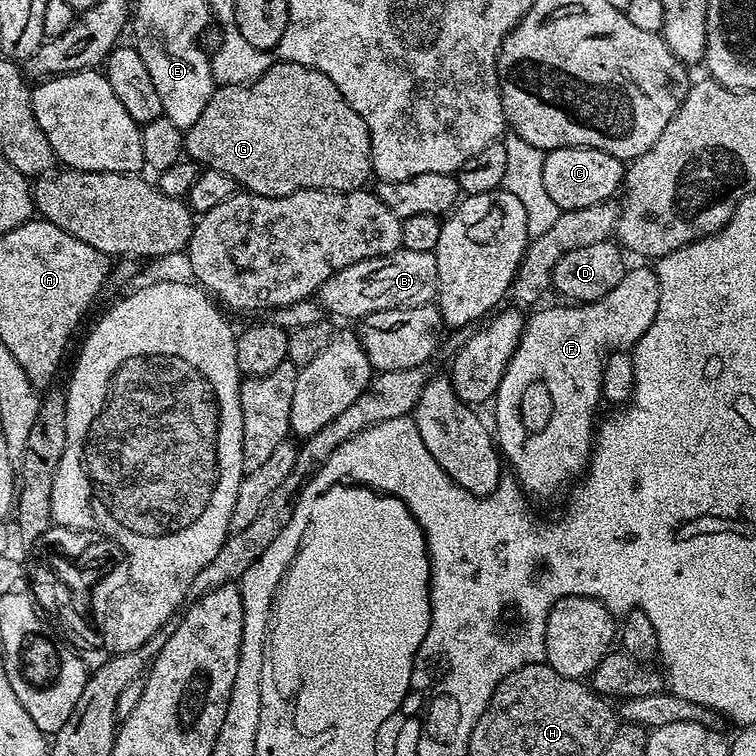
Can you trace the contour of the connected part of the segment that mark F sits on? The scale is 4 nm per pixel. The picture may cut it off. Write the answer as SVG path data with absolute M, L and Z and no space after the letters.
M629 267L622 282L618 282L606 298L598 298L593 304L573 303L564 306L568 308L544 308L525 319L520 341L494 397L494 440L499 455L506 461L507 467L509 464L516 471L515 479L529 497L552 496L563 484L571 485L577 478L583 477L592 458L594 425L598 420L596 407L602 404L603 366L612 352L635 348L642 334L650 330L650 322L654 322L654 314L658 314L659 297L660 283L655 271L651 267Z

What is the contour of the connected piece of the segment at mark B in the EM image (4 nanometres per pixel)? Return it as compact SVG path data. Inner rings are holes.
M401 248L398 252L346 266L346 270L338 270L338 274L326 278L318 293L320 307L329 317L345 316L356 322L382 310L431 304L437 299L438 266L435 264L435 256L435 252Z

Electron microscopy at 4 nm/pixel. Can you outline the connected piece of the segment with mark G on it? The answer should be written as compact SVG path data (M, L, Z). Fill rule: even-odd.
M273 62L250 84L217 87L198 122L184 132L184 151L201 165L230 174L241 189L256 196L289 196L301 188L355 192L373 175L372 143L363 116L357 114L351 100L338 94L338 86L326 74L289 62Z

